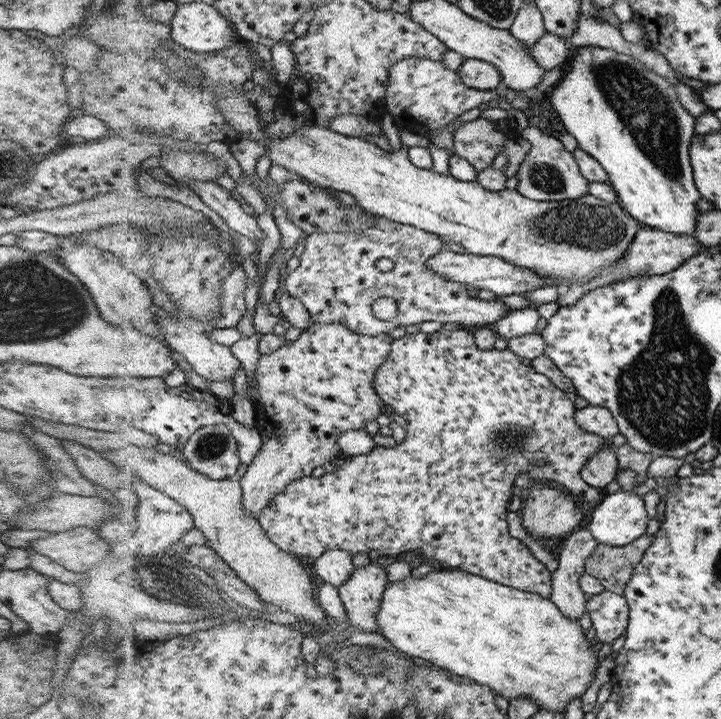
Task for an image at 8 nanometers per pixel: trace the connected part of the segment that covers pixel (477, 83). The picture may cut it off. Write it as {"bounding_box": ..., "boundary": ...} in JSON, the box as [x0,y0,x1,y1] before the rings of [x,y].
{"bounding_box":[456,59,503,90],"boundary":[[[466,59],[456,70],[462,84],[476,90],[492,90],[503,85],[501,72],[489,61]]]}

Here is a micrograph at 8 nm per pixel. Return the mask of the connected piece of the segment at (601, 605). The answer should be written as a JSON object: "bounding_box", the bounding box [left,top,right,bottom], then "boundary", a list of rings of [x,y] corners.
{"bounding_box":[587,590,628,644],"boundary":[[[604,590],[587,599],[592,628],[596,631],[594,640],[600,644],[612,643],[627,630],[628,606],[626,597]]]}

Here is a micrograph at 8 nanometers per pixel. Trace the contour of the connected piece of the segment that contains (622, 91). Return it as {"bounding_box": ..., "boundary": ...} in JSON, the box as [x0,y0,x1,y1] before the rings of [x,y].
{"bounding_box":[550,46,701,237],"boundary":[[[587,46],[573,51],[564,76],[552,92],[550,104],[566,132],[576,138],[577,148],[595,157],[605,168],[609,175],[608,183],[614,187],[619,204],[629,216],[642,221],[647,228],[694,237],[700,213],[696,203],[701,199],[689,159],[695,119],[679,101],[673,84],[632,55]]]}

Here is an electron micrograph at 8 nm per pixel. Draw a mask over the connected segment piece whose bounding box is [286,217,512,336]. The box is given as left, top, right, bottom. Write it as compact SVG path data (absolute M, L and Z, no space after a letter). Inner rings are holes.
M381 217L376 222L378 224L374 228L360 232L360 234L348 230L348 232L322 232L307 236L305 252L301 256L301 266L289 273L286 291L308 307L314 322L326 324L343 322L356 332L376 336L390 333L397 326L406 327L428 321L441 322L443 325L450 322L461 327L475 324L493 326L498 319L509 314L512 308L509 308L503 297L492 301L482 296L473 296L468 286L446 280L444 276L428 269L428 260L445 249L445 242L438 238L438 235ZM382 258L390 259L394 268L387 272L380 271L376 267L376 261ZM378 298L390 298L396 302L398 312L394 320L384 322L371 312L371 306Z

